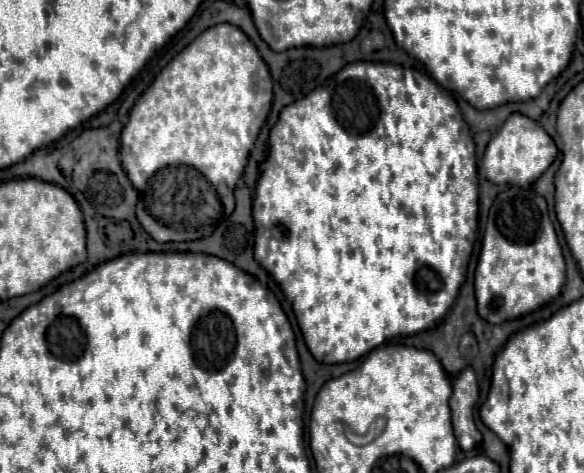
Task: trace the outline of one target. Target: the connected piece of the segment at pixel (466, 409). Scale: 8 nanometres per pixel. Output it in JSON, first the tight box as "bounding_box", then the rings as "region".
{"bounding_box":[450,368,482,452],"region":[[[466,368],[454,380],[454,392],[450,398],[452,408],[452,426],[456,440],[464,452],[472,450],[480,440],[482,434],[474,424],[474,404],[478,400],[478,382],[474,370]]]}

